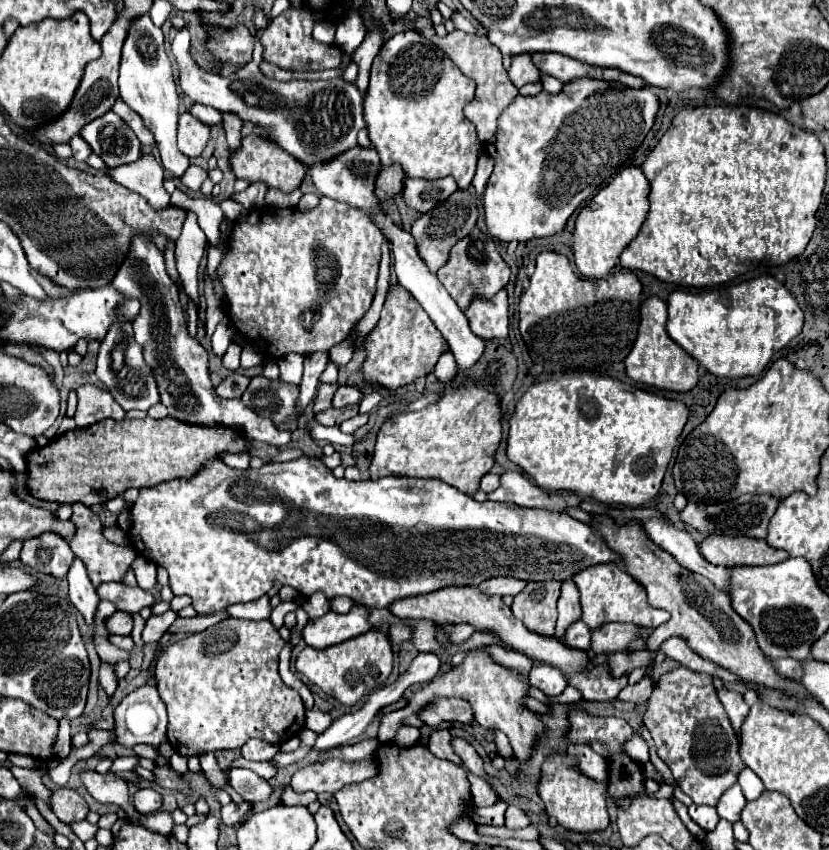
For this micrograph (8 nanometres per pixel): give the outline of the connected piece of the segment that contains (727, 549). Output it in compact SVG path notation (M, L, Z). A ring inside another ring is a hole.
M711 535L699 543L703 557L713 565L775 565L789 555L781 549L773 549L765 539L753 537L723 537Z

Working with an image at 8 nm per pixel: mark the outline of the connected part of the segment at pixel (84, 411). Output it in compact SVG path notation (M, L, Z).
M83 385L77 389L77 397L79 397L79 405L75 413L77 427L89 427L103 419L123 421L125 417L121 405L105 389L99 389L95 385Z

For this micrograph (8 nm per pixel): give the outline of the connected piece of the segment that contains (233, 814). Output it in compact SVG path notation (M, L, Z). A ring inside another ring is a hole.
M229 803L221 807L221 821L225 825L237 825L239 819L249 811L247 803Z

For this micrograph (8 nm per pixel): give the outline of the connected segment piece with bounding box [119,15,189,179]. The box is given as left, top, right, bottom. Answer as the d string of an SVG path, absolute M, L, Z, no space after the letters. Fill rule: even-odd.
M143 15L133 21L129 35L123 45L121 73L119 73L119 91L121 99L141 115L145 127L153 133L155 145L159 147L161 165L175 179L185 173L189 167L189 157L177 149L177 119L179 119L179 93L171 69L171 59L165 53L163 31L155 27L149 15Z

